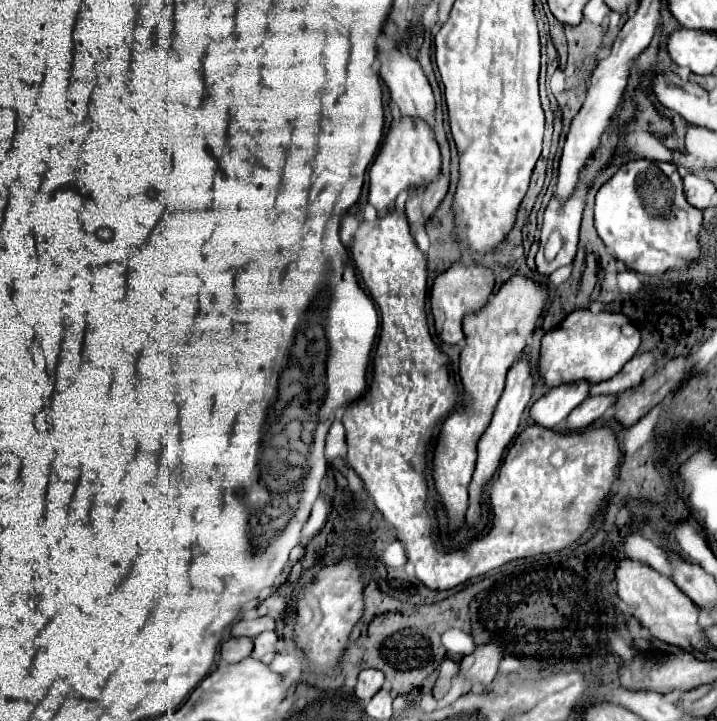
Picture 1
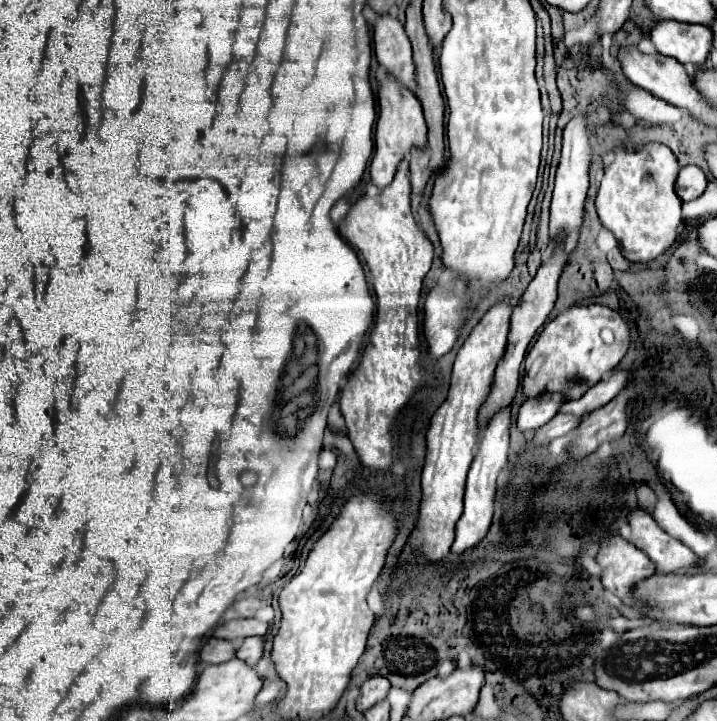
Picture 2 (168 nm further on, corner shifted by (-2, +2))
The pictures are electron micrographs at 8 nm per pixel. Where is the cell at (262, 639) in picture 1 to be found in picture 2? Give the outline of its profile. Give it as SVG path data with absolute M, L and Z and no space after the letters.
M246 637L238 647L236 657L246 661L248 665L256 665L264 653L264 639L262 637Z

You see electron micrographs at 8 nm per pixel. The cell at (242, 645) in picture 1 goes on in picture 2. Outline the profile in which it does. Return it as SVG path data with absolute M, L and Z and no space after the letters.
M208 639L208 643L202 647L200 657L204 663L224 663L236 657L236 645L226 639Z

